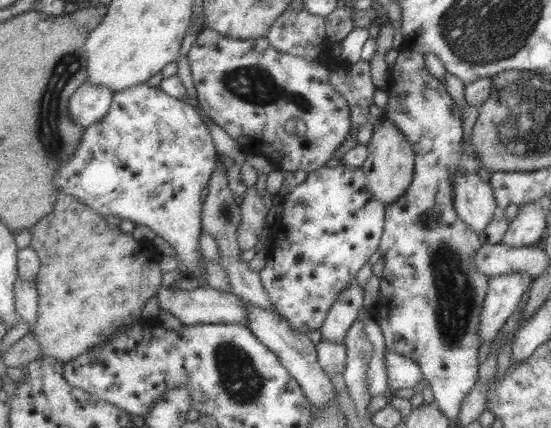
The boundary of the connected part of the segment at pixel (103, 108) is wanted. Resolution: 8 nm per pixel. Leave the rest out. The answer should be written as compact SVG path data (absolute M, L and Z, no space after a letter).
M80 84L69 97L67 114L73 124L85 128L97 120L101 120L108 111L112 94L104 86Z

